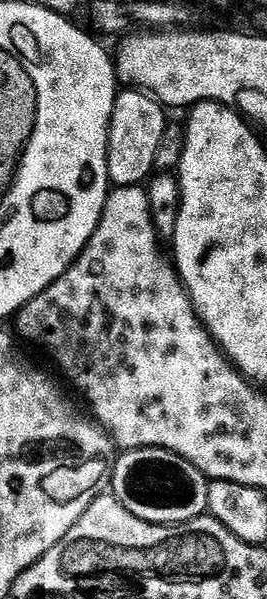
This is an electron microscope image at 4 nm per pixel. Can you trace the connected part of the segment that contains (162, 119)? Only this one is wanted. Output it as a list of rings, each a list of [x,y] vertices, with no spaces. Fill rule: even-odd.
[[[123,90],[116,95],[107,135],[107,178],[115,188],[142,185],[155,172],[157,146],[169,127],[166,115],[163,105],[142,90]]]

